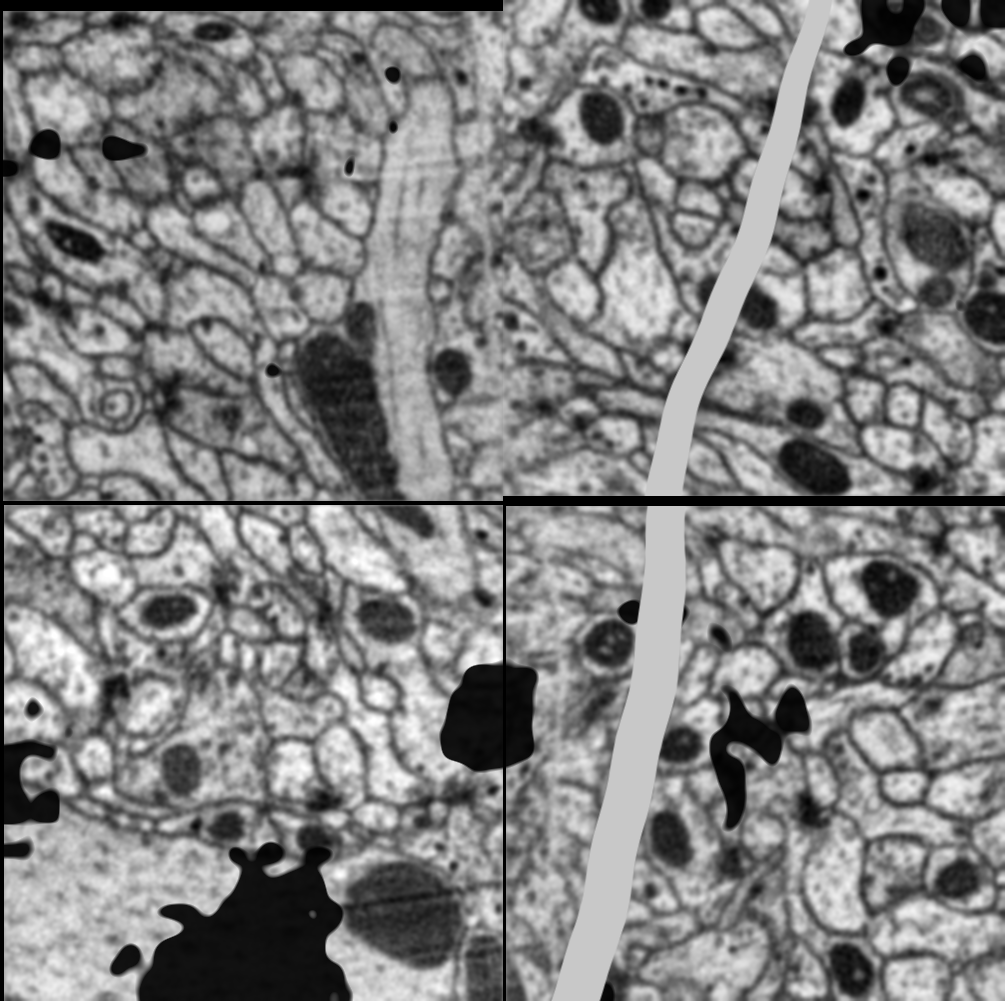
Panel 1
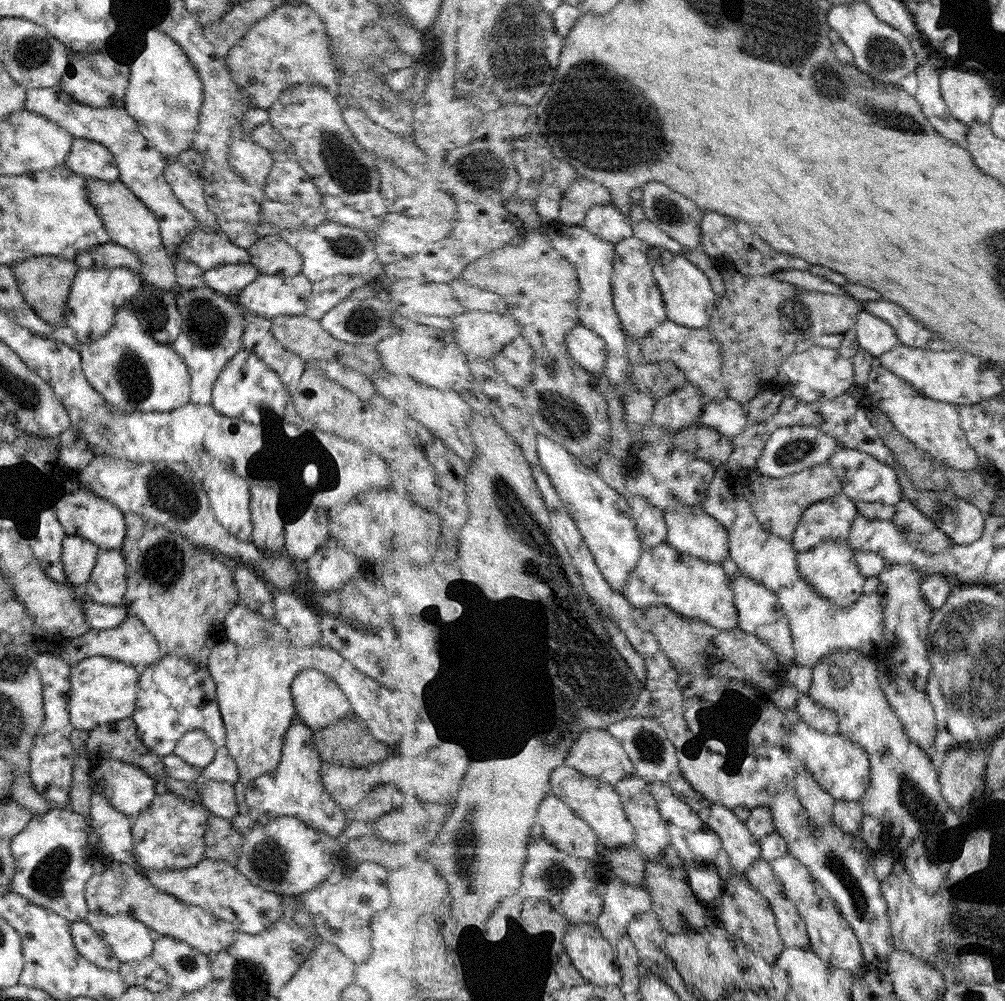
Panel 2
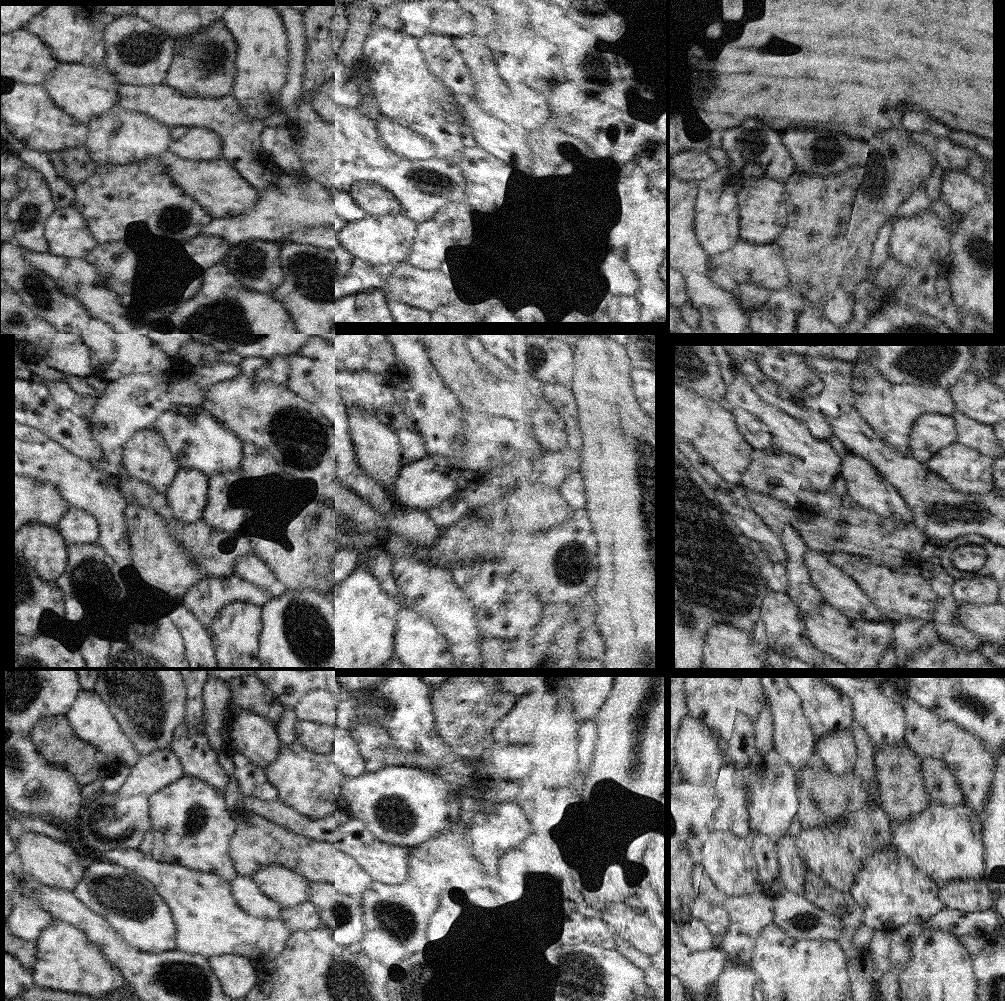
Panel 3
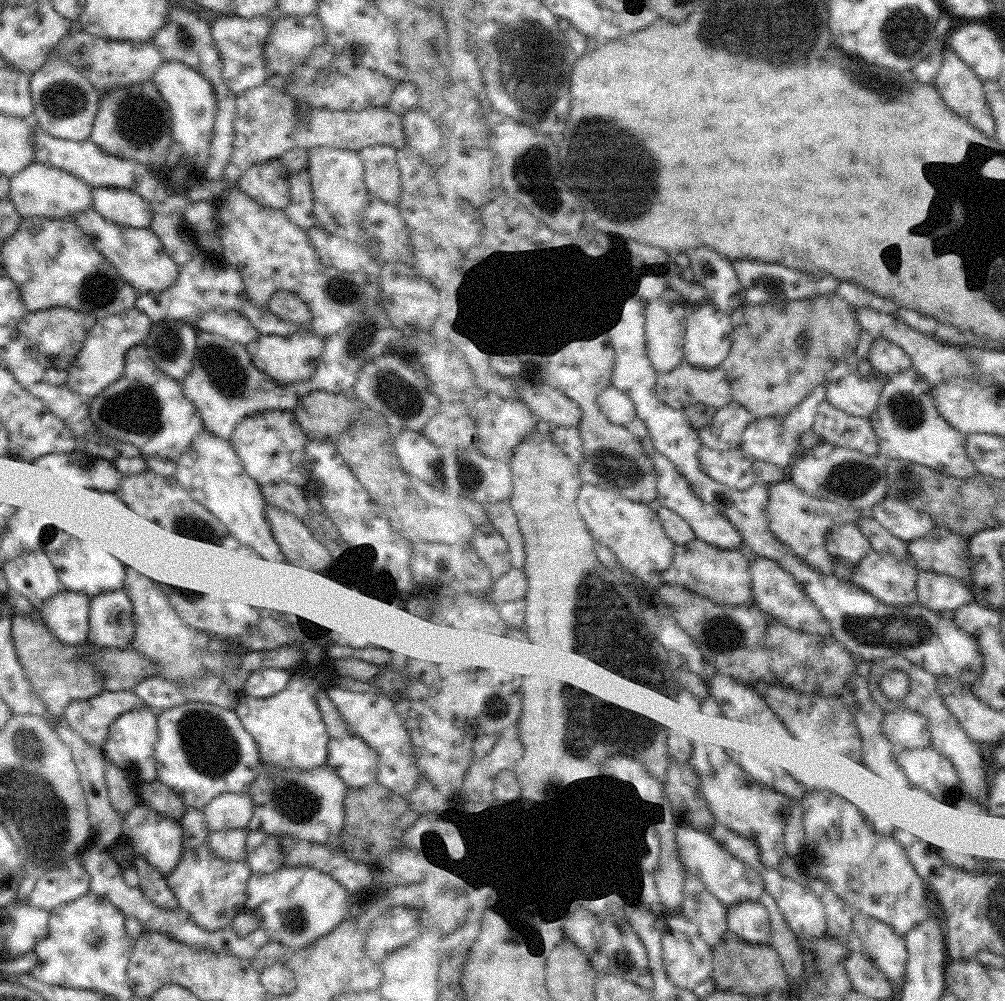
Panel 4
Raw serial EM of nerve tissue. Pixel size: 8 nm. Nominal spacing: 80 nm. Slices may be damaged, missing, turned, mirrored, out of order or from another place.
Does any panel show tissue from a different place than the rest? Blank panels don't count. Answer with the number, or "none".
none

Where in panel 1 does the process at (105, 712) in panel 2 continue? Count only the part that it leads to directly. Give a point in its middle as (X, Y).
(838, 289)

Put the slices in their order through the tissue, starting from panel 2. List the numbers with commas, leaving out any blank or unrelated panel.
2, 1, 3, 4

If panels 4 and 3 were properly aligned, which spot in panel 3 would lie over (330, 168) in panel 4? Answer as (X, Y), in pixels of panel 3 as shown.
(392, 59)

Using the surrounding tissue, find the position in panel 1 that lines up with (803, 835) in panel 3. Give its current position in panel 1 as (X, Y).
(227, 111)

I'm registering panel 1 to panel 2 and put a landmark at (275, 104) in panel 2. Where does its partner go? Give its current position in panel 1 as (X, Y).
(738, 899)

